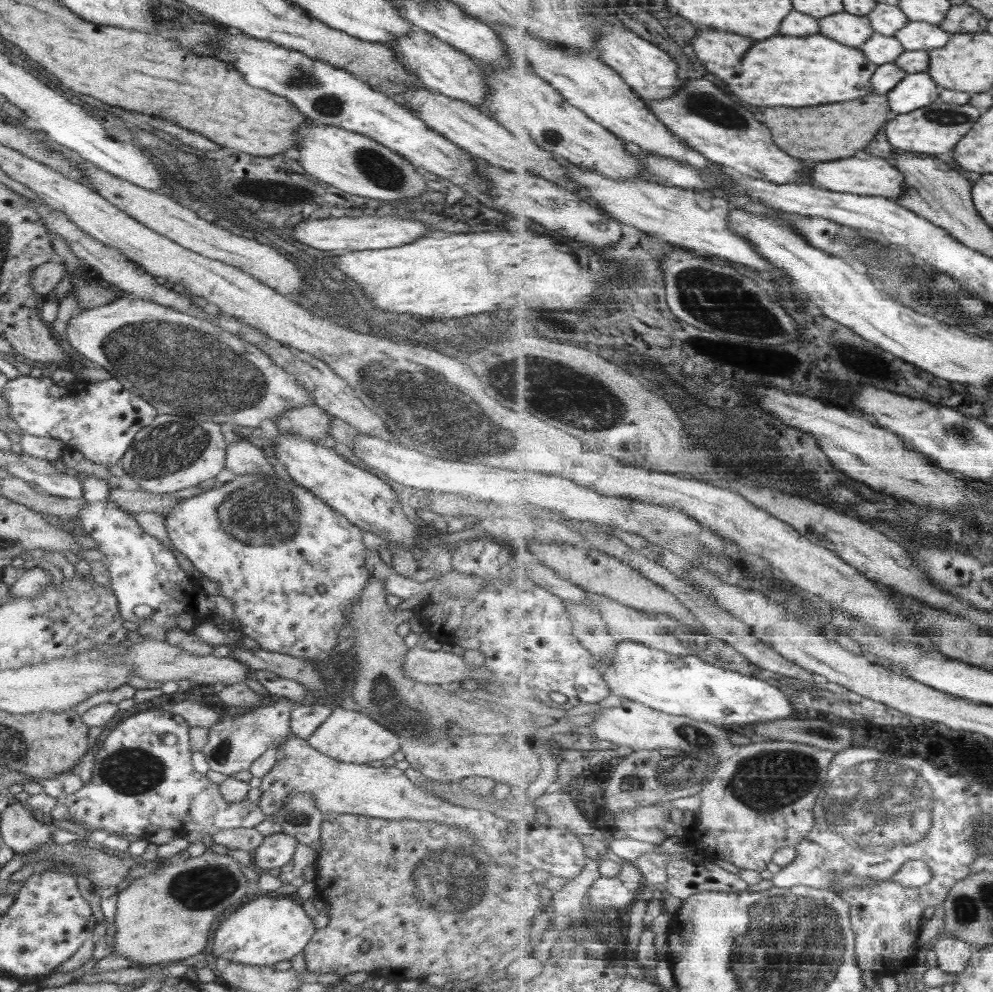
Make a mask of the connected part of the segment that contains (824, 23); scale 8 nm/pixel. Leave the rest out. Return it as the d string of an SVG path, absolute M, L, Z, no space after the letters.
M846 11L821 19L821 32L856 48L864 46L877 33L869 16Z

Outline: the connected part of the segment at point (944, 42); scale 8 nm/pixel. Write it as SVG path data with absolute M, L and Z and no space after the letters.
M911 20L905 29L895 35L902 41L908 51L931 51L948 46L955 33L944 30L940 25L930 22Z

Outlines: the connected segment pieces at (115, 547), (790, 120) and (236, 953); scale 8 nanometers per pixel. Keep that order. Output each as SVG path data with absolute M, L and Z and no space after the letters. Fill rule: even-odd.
M84 472L78 473L76 478L82 481L83 497L87 505L78 513L78 519L82 520L84 534L94 538L98 542L98 550L106 556L104 562L121 617L137 625L152 620L160 624L165 632L179 628L176 623L178 616L173 614L188 614L194 618L196 625L210 620L215 615L216 604L204 592L197 576L188 577L187 572L179 566L174 553L164 547L162 541L146 533L134 519L133 513L120 509L114 501L108 502L111 487L107 479L96 478ZM140 604L150 606L153 614L146 617L136 616L134 608Z
M870 96L854 102L812 106L806 110L798 108L768 108L766 124L774 130L774 140L782 150L794 154L794 158L804 158L806 162L828 162L835 159L852 158L864 150L876 134L886 126L890 114L888 96Z
M262 894L251 896L248 901L241 905L234 914L223 918L219 928L214 932L211 954L227 961L241 962L254 966L275 966L277 962L290 961L292 956L300 954L307 942L317 934L316 926L312 918L306 914L298 900L289 897L264 897Z

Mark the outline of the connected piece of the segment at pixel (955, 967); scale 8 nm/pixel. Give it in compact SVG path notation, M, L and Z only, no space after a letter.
M954 935L938 939L936 948L939 956L939 968L950 975L957 976L970 966L976 947L965 939Z

